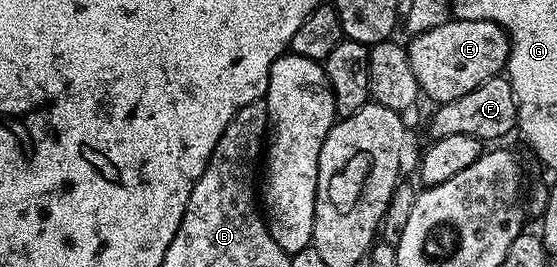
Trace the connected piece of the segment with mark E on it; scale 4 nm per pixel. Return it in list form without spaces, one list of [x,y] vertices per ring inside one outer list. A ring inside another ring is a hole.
[[[454,17],[437,25],[437,29],[414,36],[410,42],[406,44],[409,65],[413,65],[420,92],[426,98],[428,95],[435,105],[457,101],[457,97],[473,93],[477,85],[496,78],[506,68],[511,52],[511,39],[501,25]]]

